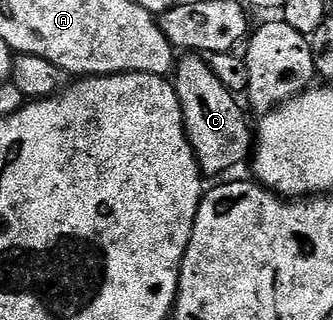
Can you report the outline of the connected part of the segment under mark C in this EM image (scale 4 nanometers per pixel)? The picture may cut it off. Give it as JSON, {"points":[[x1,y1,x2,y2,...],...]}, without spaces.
{"points":[[195,52,180,57,173,71,173,85,200,171,207,176,221,176,233,164,247,162,253,150,252,127,247,127,247,118,235,99,238,97,216,76,210,61]]}

